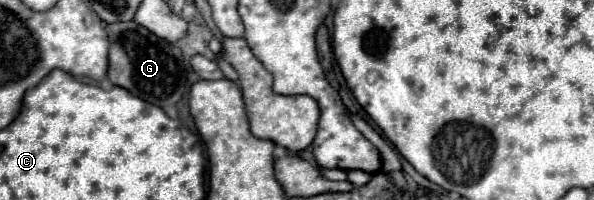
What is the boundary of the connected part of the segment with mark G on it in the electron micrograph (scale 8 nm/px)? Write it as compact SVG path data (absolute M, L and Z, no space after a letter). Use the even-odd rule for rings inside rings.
M134 21L128 23L112 23L106 27L110 37L110 53L108 53L108 81L128 89L136 97L160 105L162 109L172 109L184 97L188 87L188 63L182 51Z

